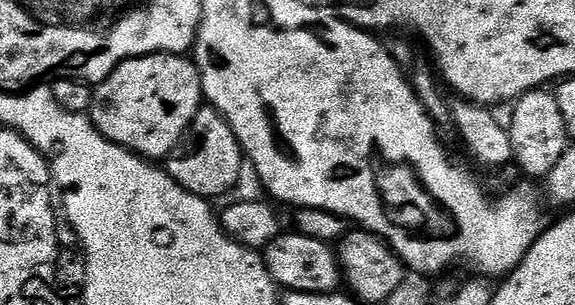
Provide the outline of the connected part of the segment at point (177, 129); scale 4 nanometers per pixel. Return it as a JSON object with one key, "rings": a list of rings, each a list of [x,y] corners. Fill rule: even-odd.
{"rings":[[[152,53],[149,57],[132,57],[128,61],[122,61],[105,81],[95,86],[95,90],[90,116],[96,130],[108,141],[145,159],[171,157],[180,140],[188,132],[194,115],[202,107],[200,71],[196,68],[195,60],[174,53]]]}

